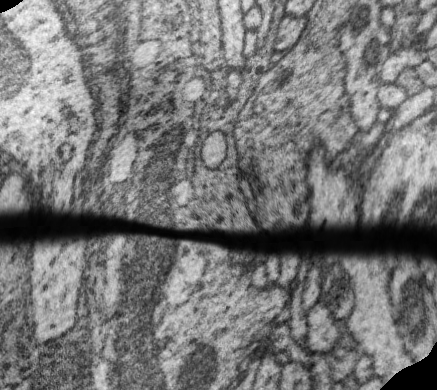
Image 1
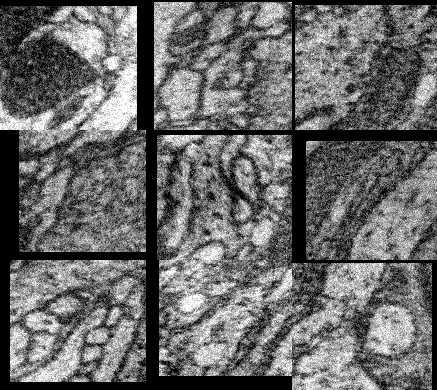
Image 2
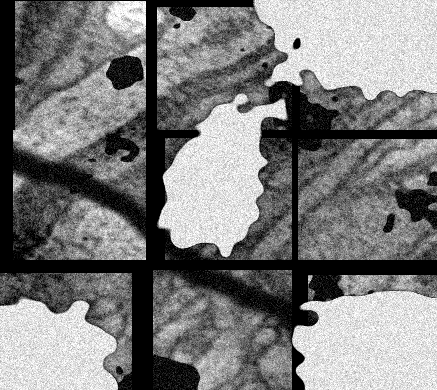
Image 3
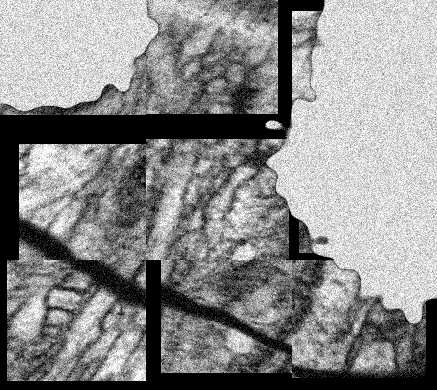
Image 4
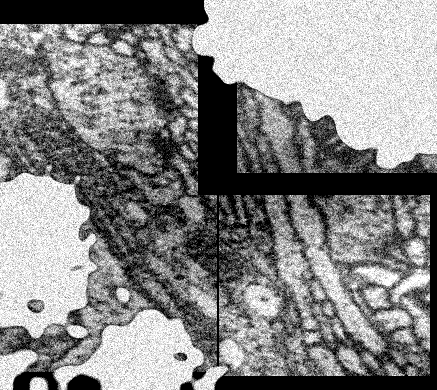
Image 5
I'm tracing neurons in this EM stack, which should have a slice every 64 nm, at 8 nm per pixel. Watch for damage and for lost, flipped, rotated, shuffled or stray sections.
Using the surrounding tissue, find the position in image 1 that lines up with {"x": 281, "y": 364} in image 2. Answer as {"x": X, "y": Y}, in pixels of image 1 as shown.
{"x": 75, "y": 88}

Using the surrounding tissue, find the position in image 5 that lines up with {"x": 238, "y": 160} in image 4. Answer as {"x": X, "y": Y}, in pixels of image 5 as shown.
{"x": 185, "y": 152}

